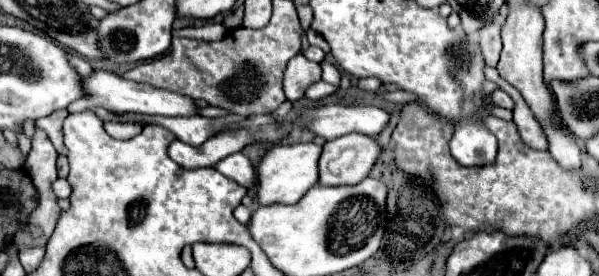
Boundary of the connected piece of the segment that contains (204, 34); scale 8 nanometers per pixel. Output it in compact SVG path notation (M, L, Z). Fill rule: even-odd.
M208 23L204 27L184 27L178 31L172 31L174 37L188 37L188 39L198 39L198 41L220 41L226 35L224 25Z

